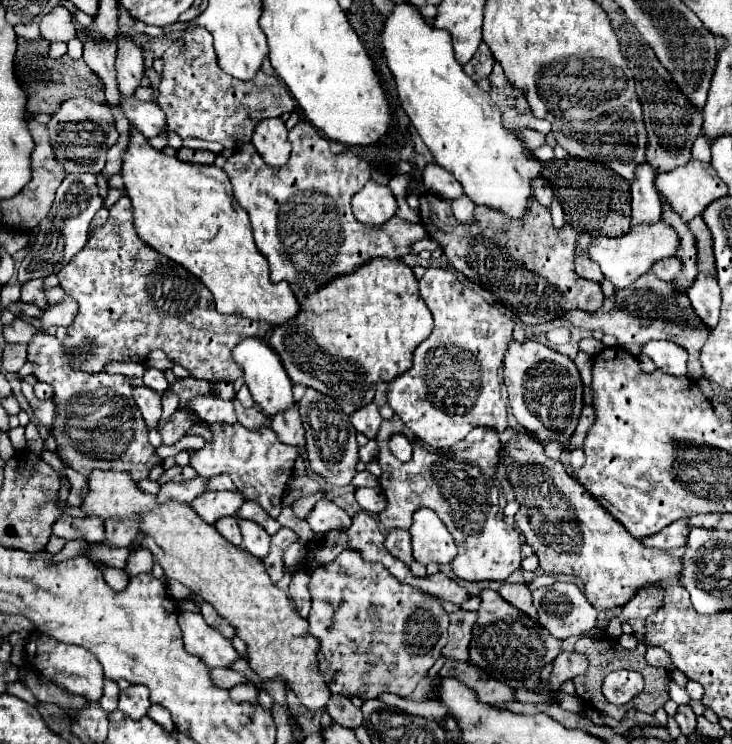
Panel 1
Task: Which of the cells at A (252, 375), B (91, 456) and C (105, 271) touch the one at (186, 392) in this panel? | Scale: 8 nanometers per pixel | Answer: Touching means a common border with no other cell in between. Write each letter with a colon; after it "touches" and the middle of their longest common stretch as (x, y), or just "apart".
A: apart
B: apart
C: touches (202, 379)

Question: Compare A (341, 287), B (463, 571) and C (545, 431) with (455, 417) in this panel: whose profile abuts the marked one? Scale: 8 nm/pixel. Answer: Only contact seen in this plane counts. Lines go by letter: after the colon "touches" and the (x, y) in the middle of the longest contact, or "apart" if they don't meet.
A: touches (425, 338)
B: touches (417, 438)
C: touches (505, 352)

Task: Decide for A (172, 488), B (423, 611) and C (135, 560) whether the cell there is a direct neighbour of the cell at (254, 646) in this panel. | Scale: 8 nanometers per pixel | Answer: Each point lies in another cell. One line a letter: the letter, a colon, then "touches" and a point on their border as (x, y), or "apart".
A: touches (170, 500)
B: touches (317, 657)
C: touches (148, 550)

